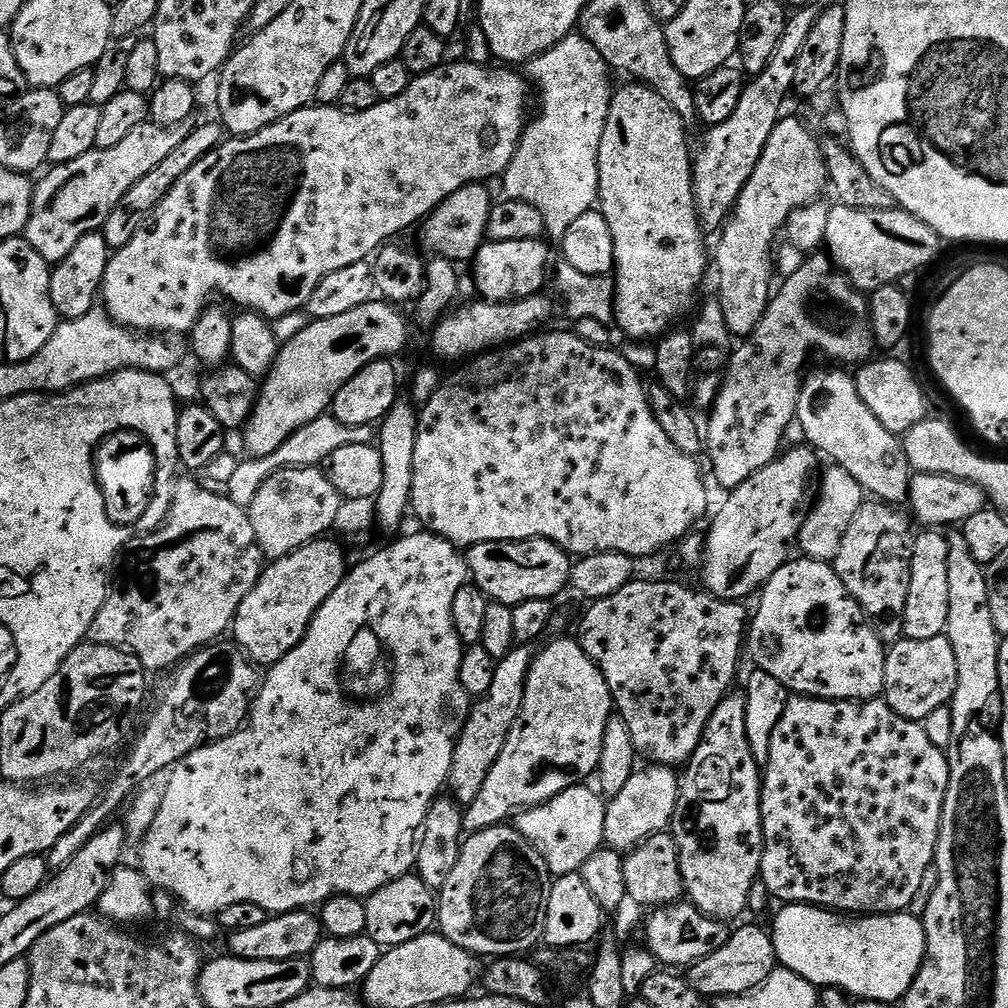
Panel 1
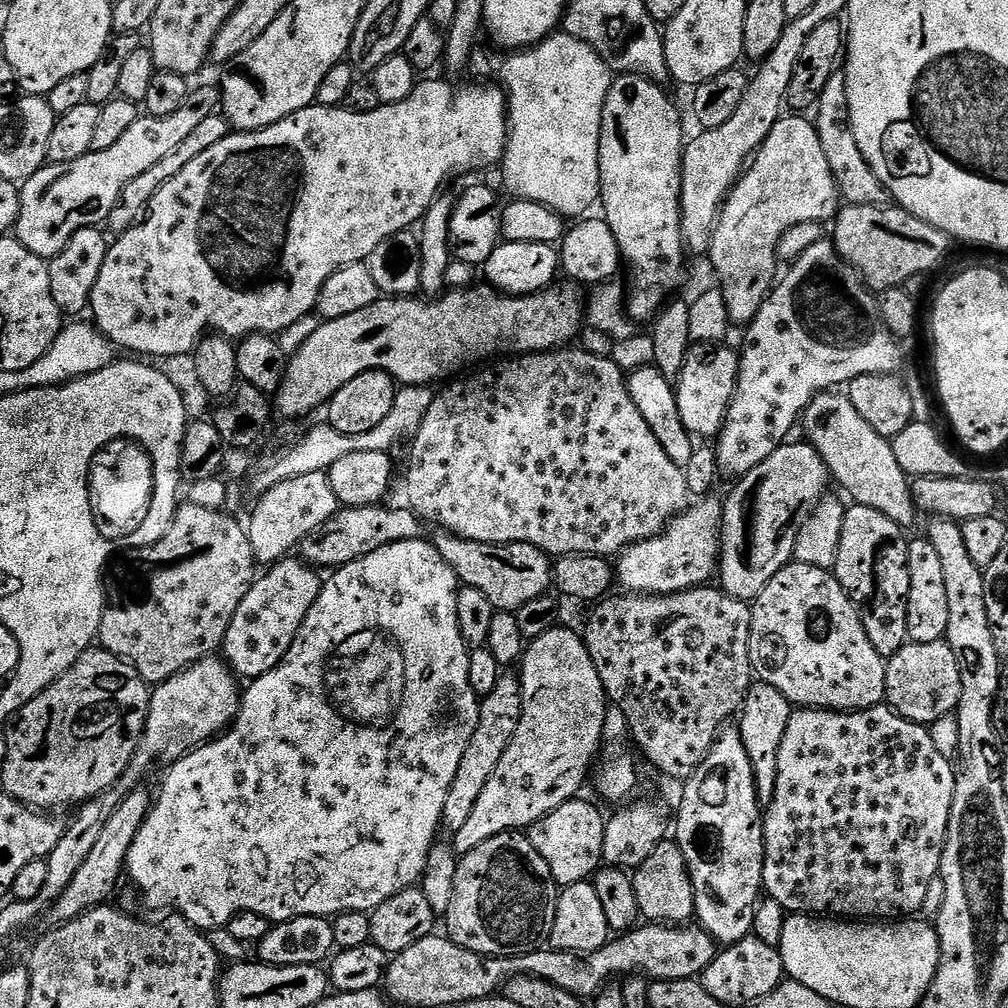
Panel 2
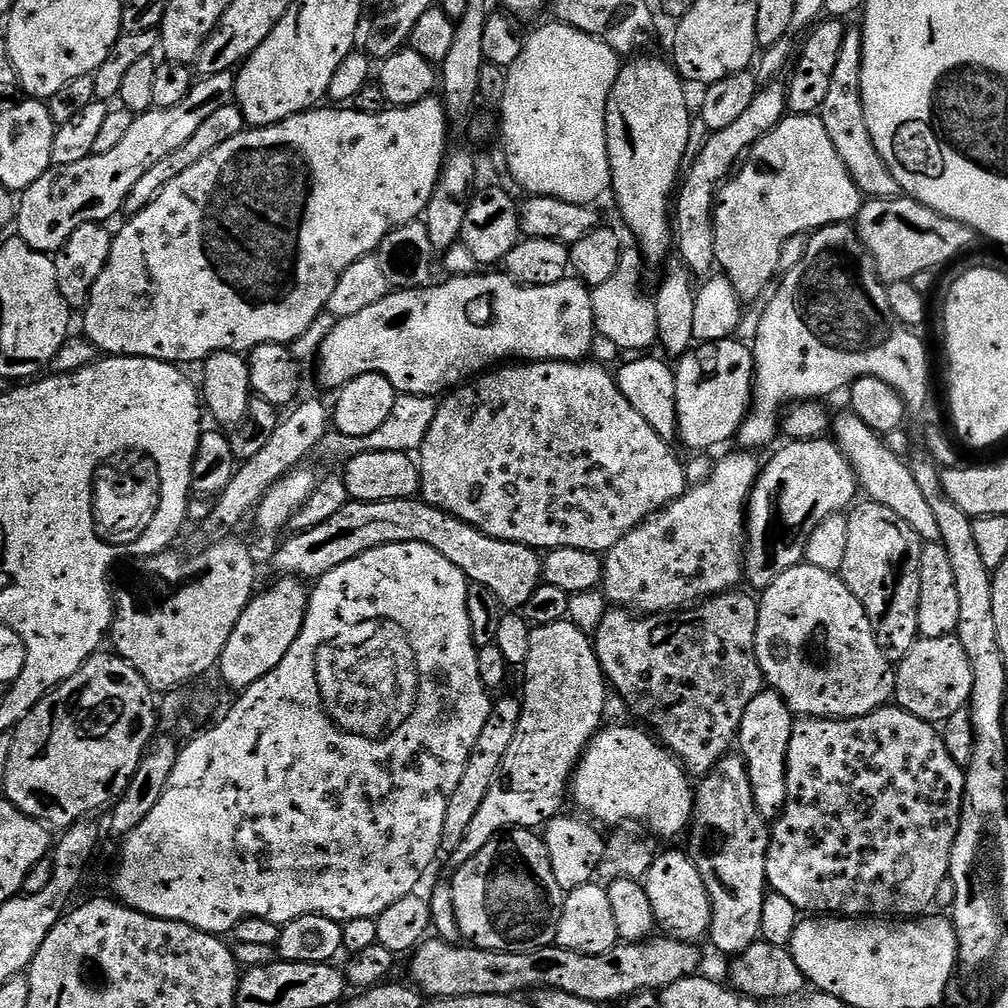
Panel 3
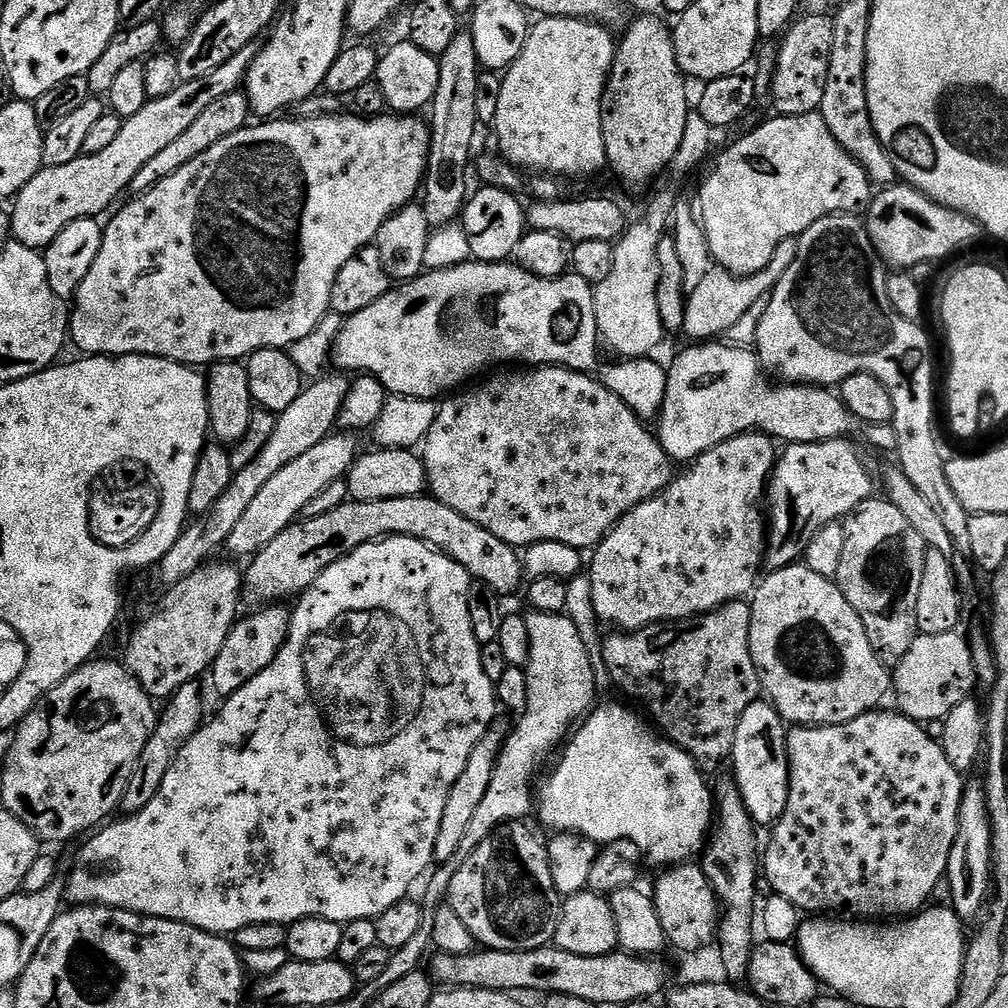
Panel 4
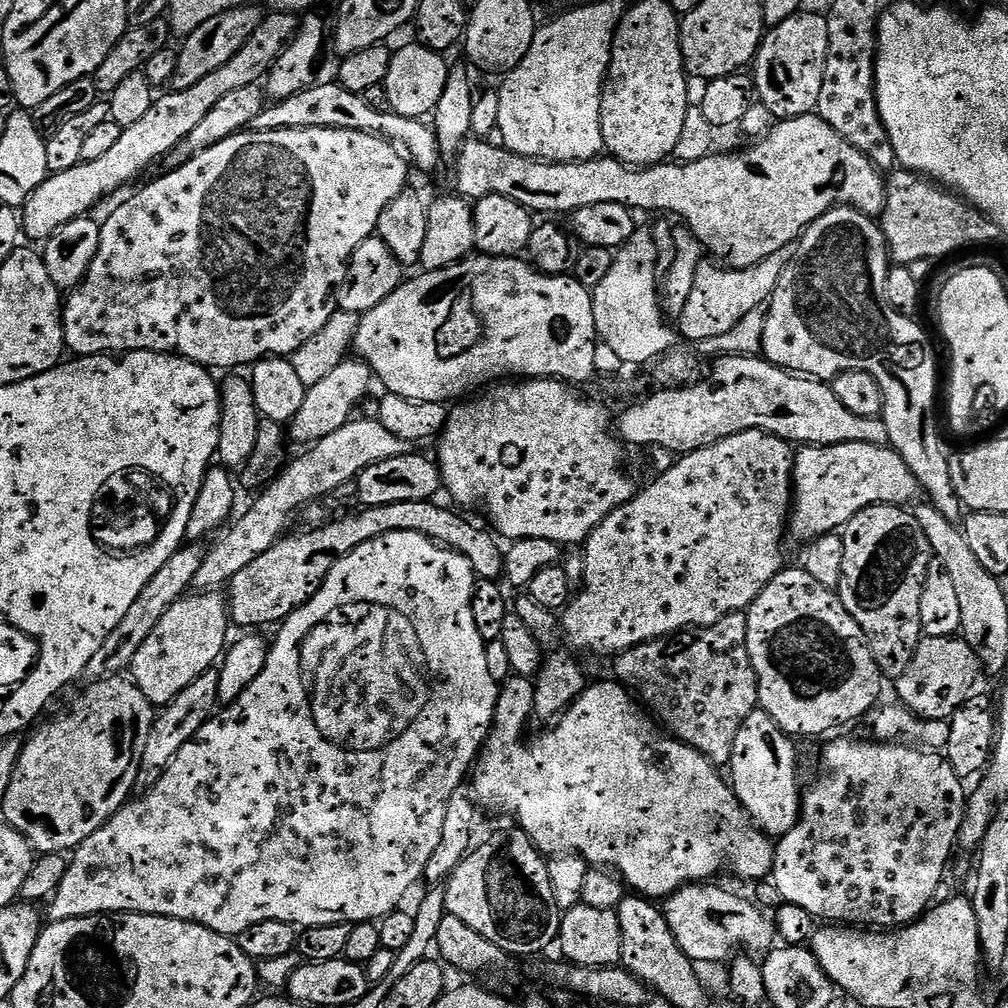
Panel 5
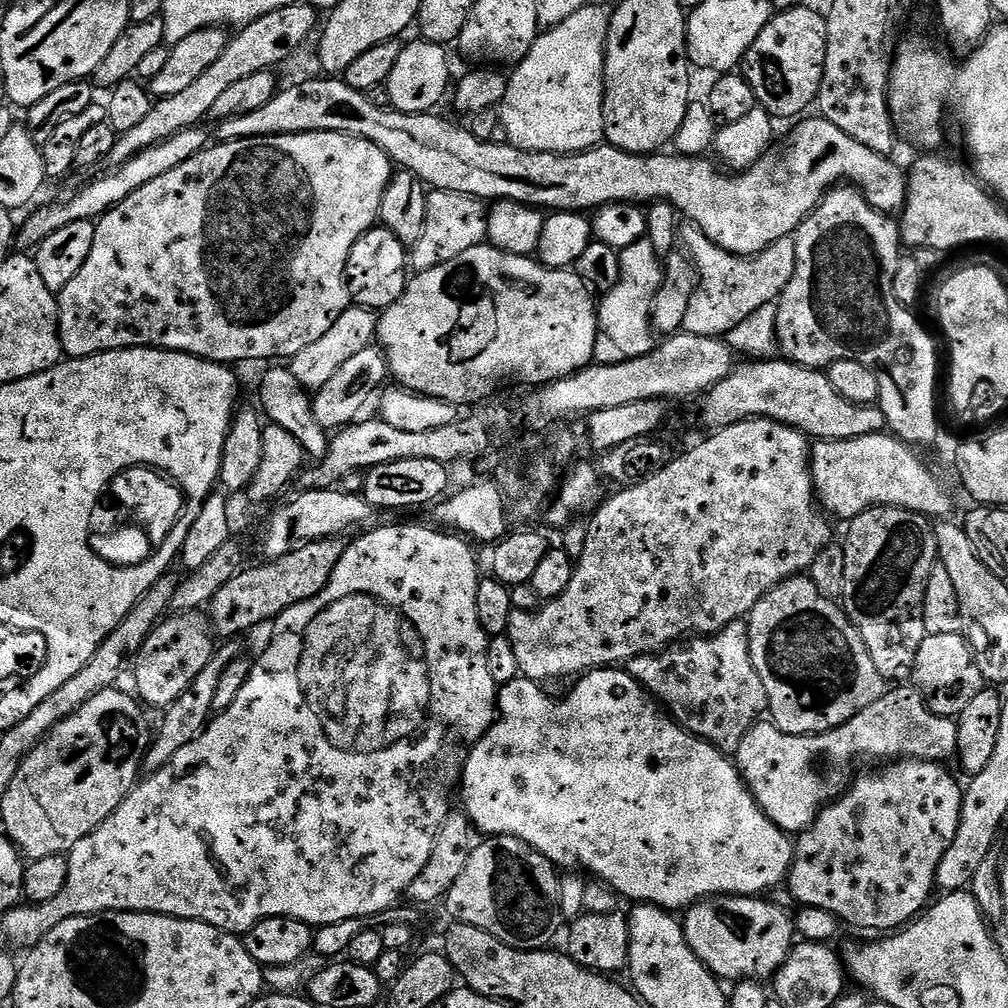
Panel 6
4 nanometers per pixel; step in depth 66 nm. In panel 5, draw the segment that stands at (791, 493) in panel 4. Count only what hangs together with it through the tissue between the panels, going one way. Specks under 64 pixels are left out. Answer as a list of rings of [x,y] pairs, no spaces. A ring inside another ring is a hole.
[[[866,442],[801,447],[794,456],[792,487],[794,507],[790,512],[790,528],[798,535],[805,536],[805,541],[808,542],[843,529],[844,525],[849,524],[863,508],[869,508],[875,504],[908,506],[917,499],[916,492],[918,496],[918,485],[914,474],[906,466],[906,462],[902,462],[899,454],[891,446]]]

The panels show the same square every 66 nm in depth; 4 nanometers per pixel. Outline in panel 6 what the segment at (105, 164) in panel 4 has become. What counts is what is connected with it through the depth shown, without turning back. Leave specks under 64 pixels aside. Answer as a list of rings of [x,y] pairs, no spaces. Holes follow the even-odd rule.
[[[298,2],[294,6],[282,6],[278,10],[274,10],[270,14],[266,14],[262,18],[258,18],[254,22],[243,25],[239,29],[240,32],[236,37],[229,39],[224,46],[224,53],[218,58],[218,62],[214,62],[214,66],[210,66],[202,74],[202,78],[195,80],[192,85],[186,86],[186,90],[182,90],[182,94],[174,94],[173,96],[165,96],[157,99],[152,105],[152,109],[146,118],[142,118],[142,122],[138,122],[138,126],[134,126],[129,132],[123,133],[113,143],[110,149],[110,157],[112,156],[112,164],[119,166],[129,160],[130,157],[138,155],[142,150],[146,150],[150,146],[154,146],[158,142],[162,142],[166,138],[170,138],[175,132],[181,132],[184,128],[195,128],[201,123],[200,120],[205,115],[211,113],[214,101],[227,90],[229,86],[234,86],[234,82],[242,82],[242,78],[250,78],[250,74],[258,74],[259,72],[267,72],[275,69],[275,64],[280,64],[287,58],[291,52],[296,52],[308,39],[313,36],[318,28],[318,20],[316,24],[317,9],[313,8],[311,3]]]

